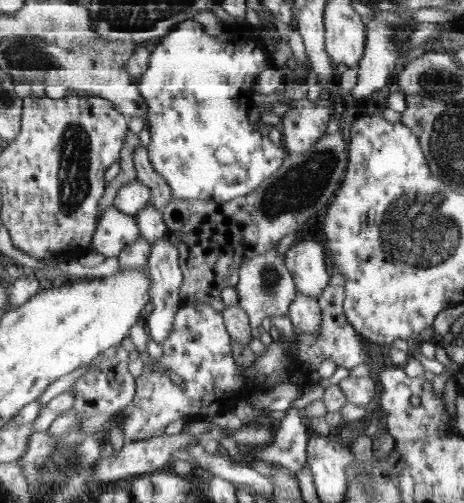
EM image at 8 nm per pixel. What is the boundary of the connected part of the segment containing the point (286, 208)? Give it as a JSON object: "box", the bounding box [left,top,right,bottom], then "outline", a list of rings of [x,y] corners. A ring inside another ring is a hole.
{"box":[163,131,348,313],"outline":[[[338,131],[326,135],[304,153],[289,153],[283,166],[271,178],[234,201],[220,205],[203,200],[172,200],[163,215],[168,228],[166,235],[180,251],[184,279],[180,303],[183,306],[210,305],[216,312],[223,313],[227,309],[223,292],[239,285],[239,270],[243,264],[255,256],[268,254],[270,247],[280,245],[286,235],[301,229],[312,215],[328,207],[336,197],[347,174],[348,153],[344,133]]]}

